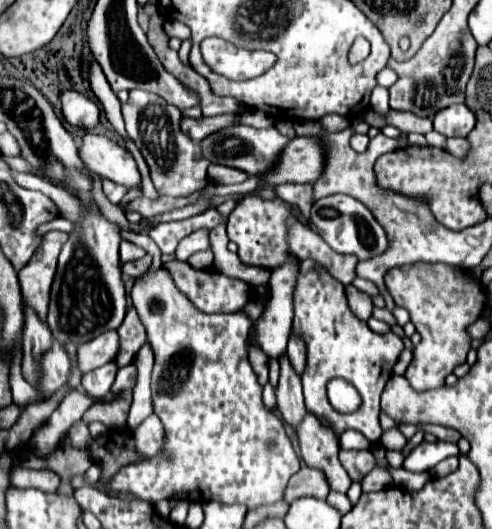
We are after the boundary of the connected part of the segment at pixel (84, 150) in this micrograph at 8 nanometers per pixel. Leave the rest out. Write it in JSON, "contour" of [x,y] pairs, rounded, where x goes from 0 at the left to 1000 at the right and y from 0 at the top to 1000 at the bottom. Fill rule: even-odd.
{"contour":[[[175,250],[167,257],[159,291],[183,325],[195,325],[199,333],[232,340],[240,348],[252,348],[264,359],[280,359],[285,325],[268,291],[256,280],[228,268],[224,261]]]}

